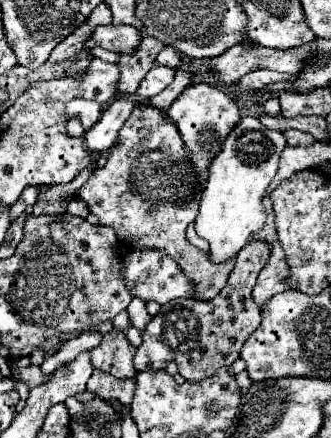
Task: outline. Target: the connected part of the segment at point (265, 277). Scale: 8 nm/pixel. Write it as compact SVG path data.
M278 241L272 243L272 257L268 261L268 265L260 271L258 281L254 285L252 291L252 299L256 305L264 305L268 299L272 299L276 293L290 289L286 285L286 275L288 275L288 267L286 267L286 259L284 259L284 251L280 247Z

